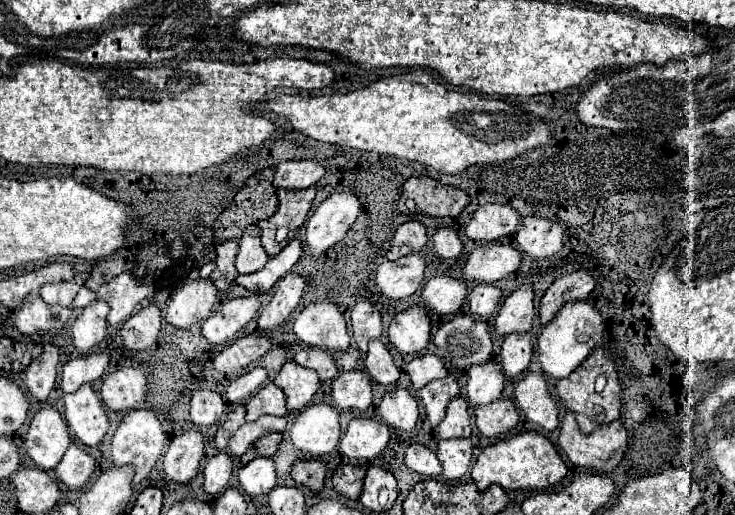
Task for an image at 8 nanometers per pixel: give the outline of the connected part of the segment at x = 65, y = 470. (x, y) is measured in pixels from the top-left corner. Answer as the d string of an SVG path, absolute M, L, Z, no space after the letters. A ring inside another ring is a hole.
M70 444L60 464L56 466L56 478L68 488L82 488L96 468L96 460L76 444Z

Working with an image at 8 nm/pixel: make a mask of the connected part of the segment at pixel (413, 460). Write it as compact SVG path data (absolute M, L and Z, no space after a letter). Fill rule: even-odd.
M410 444L406 448L406 466L418 474L422 474L424 478L432 476L440 476L442 472L442 466L440 466L440 460L436 458L436 454L424 446L424 444Z

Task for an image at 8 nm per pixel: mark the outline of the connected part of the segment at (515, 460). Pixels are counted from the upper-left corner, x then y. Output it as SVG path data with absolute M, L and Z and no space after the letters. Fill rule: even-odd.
M520 432L508 440L496 442L484 448L472 468L472 480L480 490L486 490L490 484L498 484L504 490L518 490L518 488L550 488L566 476L568 468L560 454L556 452L554 444L538 434L538 432Z

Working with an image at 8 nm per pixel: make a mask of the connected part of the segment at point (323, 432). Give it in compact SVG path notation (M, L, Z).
M330 404L304 408L290 426L294 446L310 456L330 454L340 442L340 414Z

